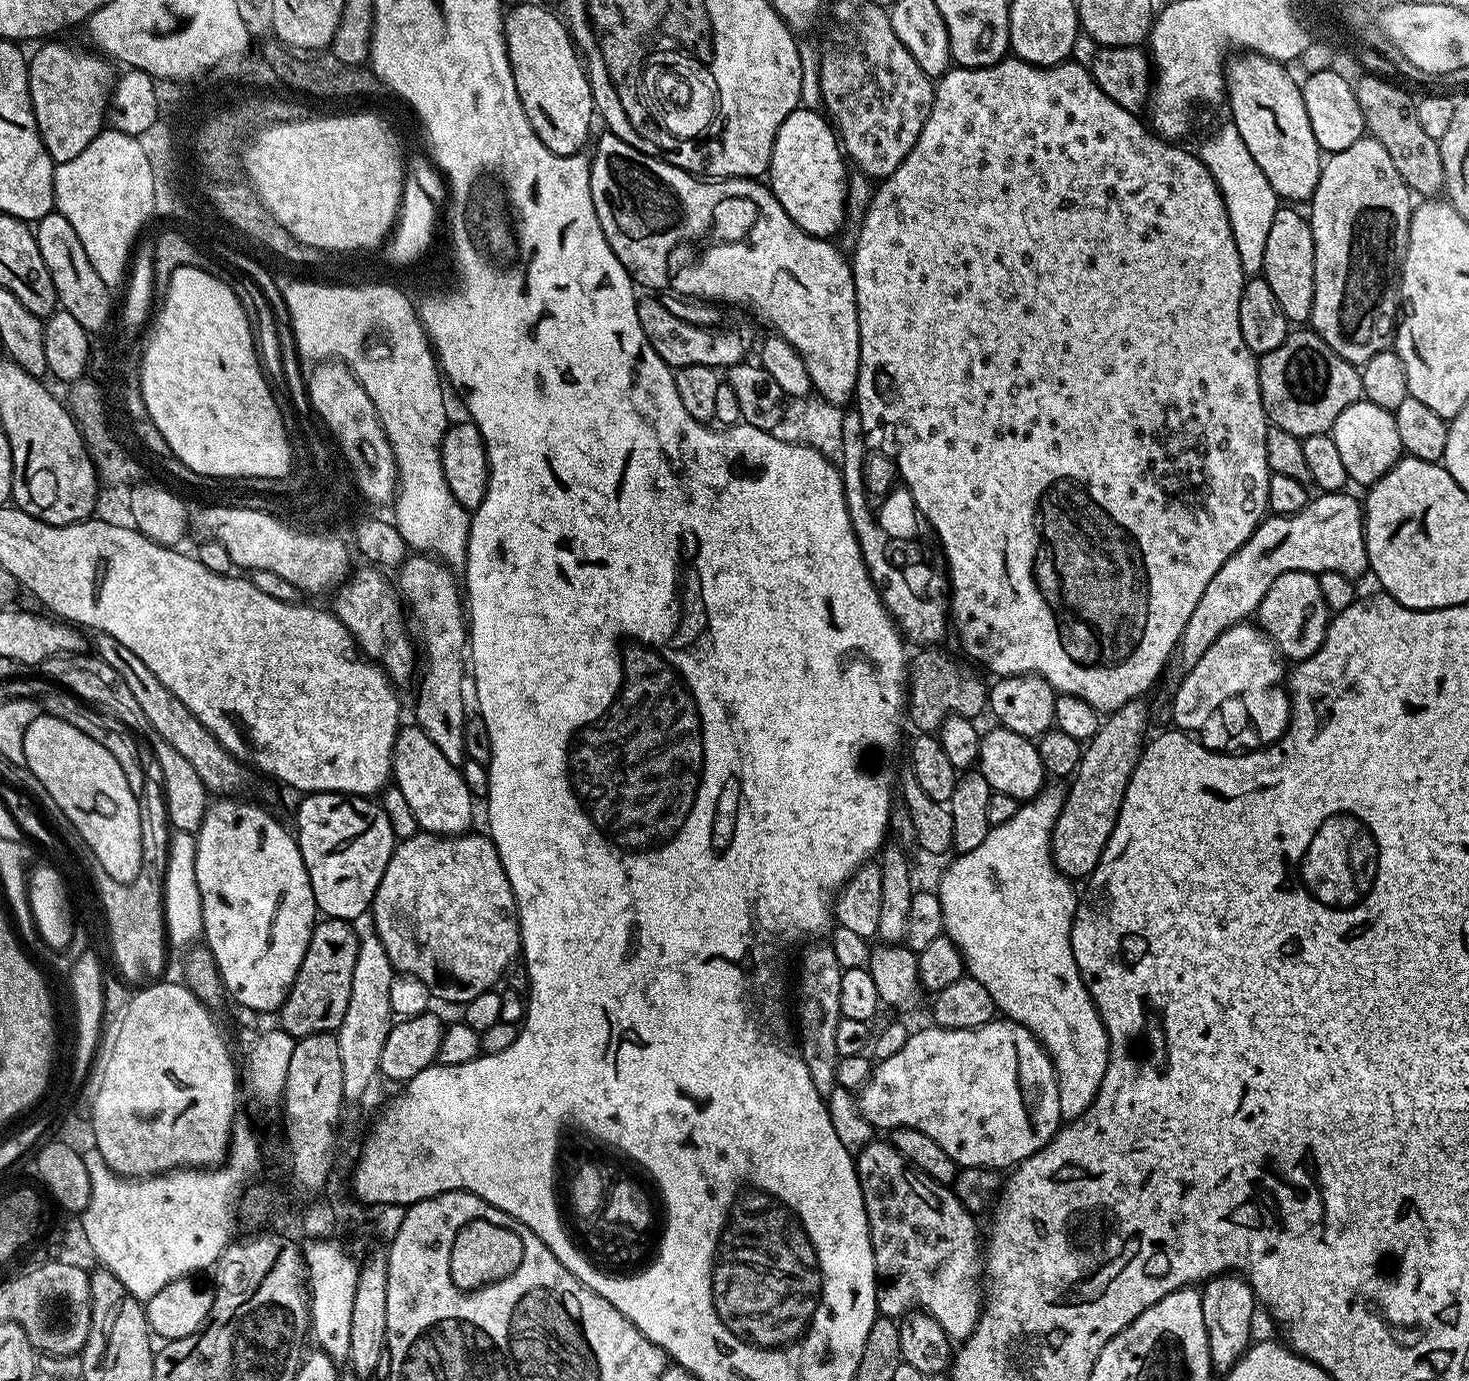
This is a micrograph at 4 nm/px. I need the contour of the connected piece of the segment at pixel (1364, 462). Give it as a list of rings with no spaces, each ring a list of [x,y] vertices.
[[[1363,398],[1346,406],[1346,410],[1338,414],[1330,435],[1334,446],[1338,446],[1342,466],[1346,466],[1346,474],[1353,485],[1370,486],[1378,478],[1382,478],[1382,474],[1390,471],[1402,455],[1395,411],[1374,406],[1374,402]]]

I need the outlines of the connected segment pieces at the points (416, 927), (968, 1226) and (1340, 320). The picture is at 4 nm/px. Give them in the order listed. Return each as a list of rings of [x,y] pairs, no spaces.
[[[417,832],[410,839],[399,841],[370,909],[374,932],[395,971],[419,979],[435,999],[457,1006],[491,991],[520,952],[520,921],[513,888],[491,837],[474,833],[448,837]]]
[[[871,1139],[867,1145],[855,1153],[854,1159],[858,1182],[862,1190],[862,1202],[866,1206],[866,1218],[872,1243],[873,1266],[876,1271],[877,1313],[884,1318],[900,1318],[913,1310],[928,1312],[944,1327],[946,1334],[953,1341],[967,1340],[968,1335],[975,1330],[976,1323],[980,1321],[982,1311],[982,1232],[980,1236],[980,1228],[976,1225],[977,1217],[959,1201],[949,1185],[929,1180],[921,1172],[916,1171],[911,1164],[906,1162],[906,1158],[902,1158],[902,1154],[898,1154],[898,1150],[894,1150],[894,1146],[887,1139]]]
[[[1362,138],[1354,142],[1354,146],[1331,153],[1323,161],[1310,207],[1314,234],[1314,306],[1310,328],[1334,350],[1334,354],[1362,366],[1374,358],[1374,354],[1385,351],[1394,340],[1400,273],[1408,249],[1414,196],[1398,170],[1394,170],[1386,146],[1374,139]]]

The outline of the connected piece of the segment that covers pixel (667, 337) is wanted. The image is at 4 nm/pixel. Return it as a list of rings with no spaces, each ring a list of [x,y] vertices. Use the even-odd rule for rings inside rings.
[[[648,294],[645,298],[637,299],[638,322],[642,322],[642,330],[646,330],[646,338],[654,350],[658,350],[658,358],[666,362],[672,369],[682,366],[710,366],[717,370],[727,370],[733,364],[739,364],[745,359],[744,340],[736,332],[715,332],[715,327],[701,327],[690,322],[683,321],[682,318],[675,317],[674,314],[666,310],[666,306],[660,298]]]

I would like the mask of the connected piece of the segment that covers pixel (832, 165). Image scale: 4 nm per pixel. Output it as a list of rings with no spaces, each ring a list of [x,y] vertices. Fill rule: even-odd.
[[[797,107],[778,126],[766,180],[778,202],[782,202],[782,210],[800,229],[811,236],[832,238],[844,224],[850,172],[844,169],[846,156],[833,125],[823,115],[804,107]]]

